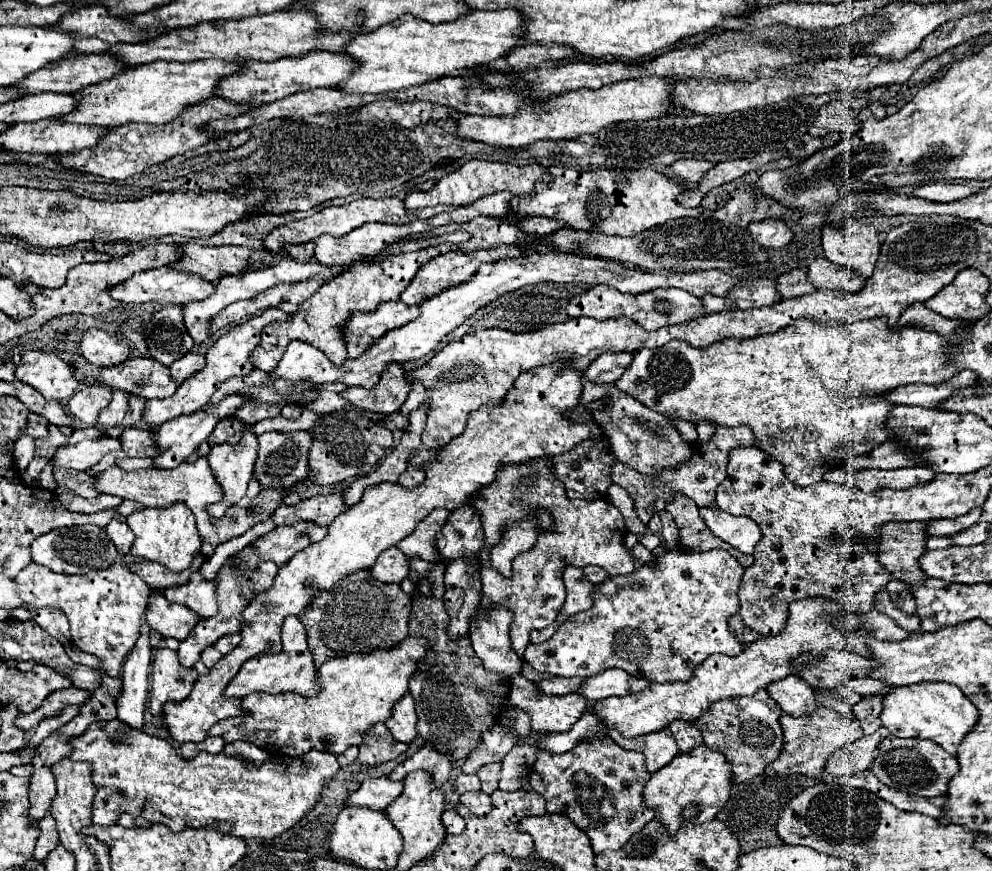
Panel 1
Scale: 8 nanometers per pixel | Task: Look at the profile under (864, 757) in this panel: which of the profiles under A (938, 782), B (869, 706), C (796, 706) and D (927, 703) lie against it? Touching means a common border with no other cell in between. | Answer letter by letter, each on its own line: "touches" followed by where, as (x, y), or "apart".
A: touches (877, 749)
B: touches (872, 732)
C: apart
D: touches (886, 729)

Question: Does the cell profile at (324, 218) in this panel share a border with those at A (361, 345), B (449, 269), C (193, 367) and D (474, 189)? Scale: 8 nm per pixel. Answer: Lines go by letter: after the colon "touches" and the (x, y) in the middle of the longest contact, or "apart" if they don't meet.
A: apart
B: apart
C: apart
D: touches (406, 206)

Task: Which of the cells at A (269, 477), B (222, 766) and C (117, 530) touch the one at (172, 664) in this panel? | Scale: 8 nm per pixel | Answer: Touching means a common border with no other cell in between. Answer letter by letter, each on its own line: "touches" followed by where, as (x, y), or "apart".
A: apart
B: apart
C: apart

